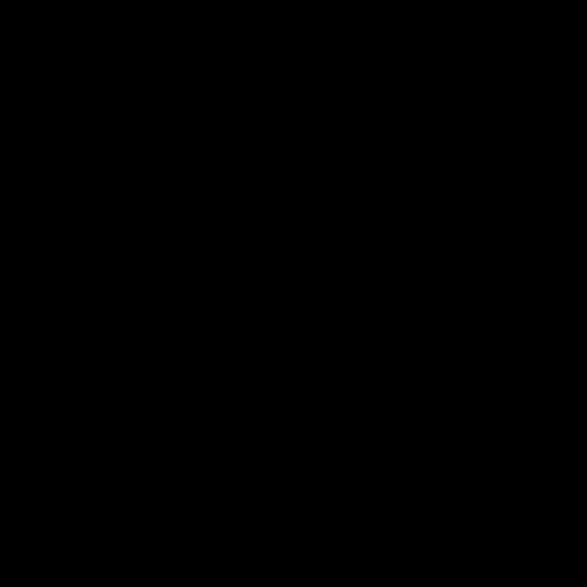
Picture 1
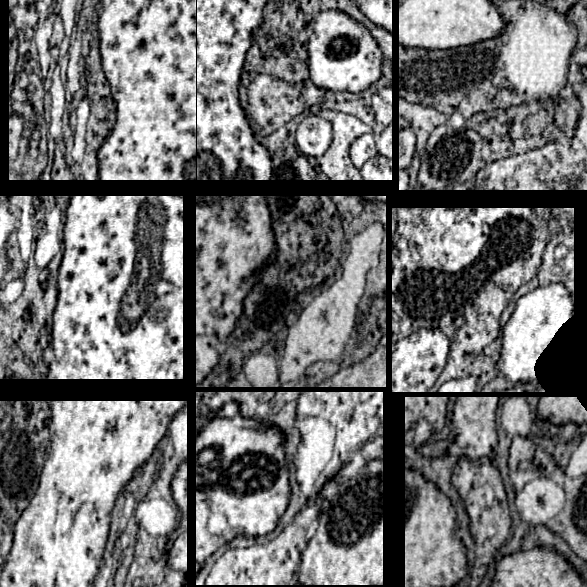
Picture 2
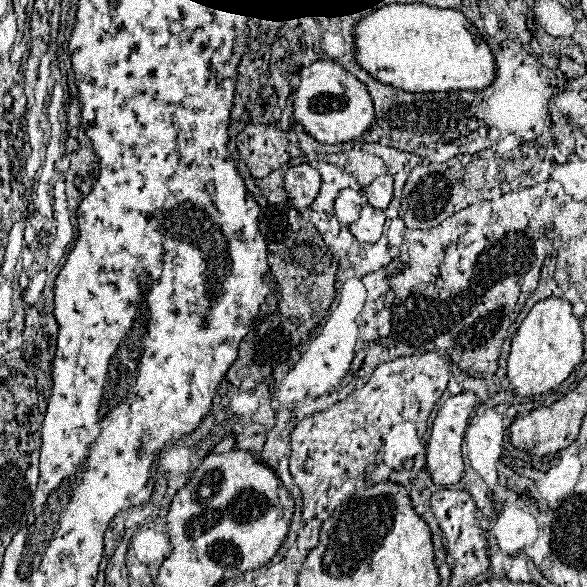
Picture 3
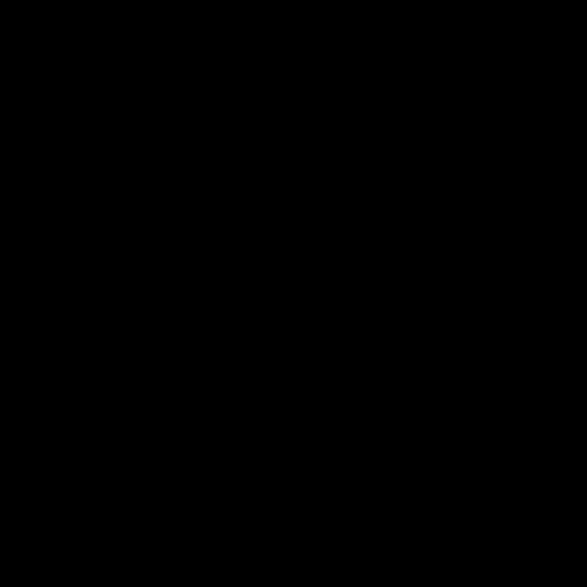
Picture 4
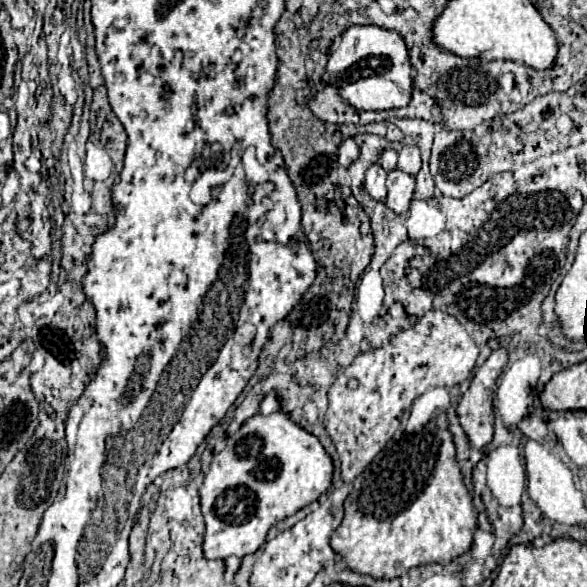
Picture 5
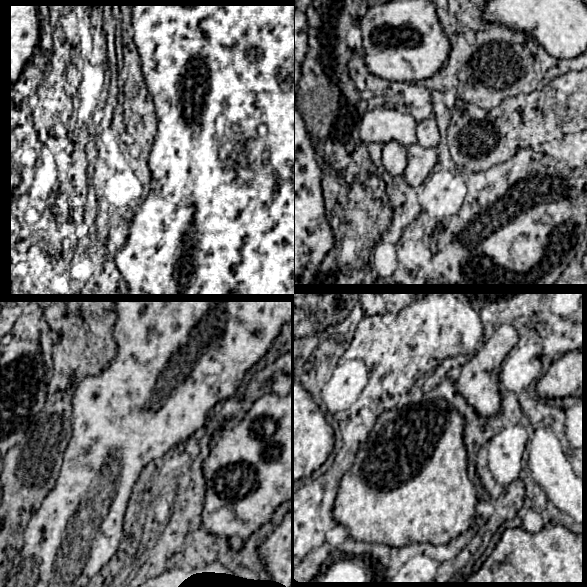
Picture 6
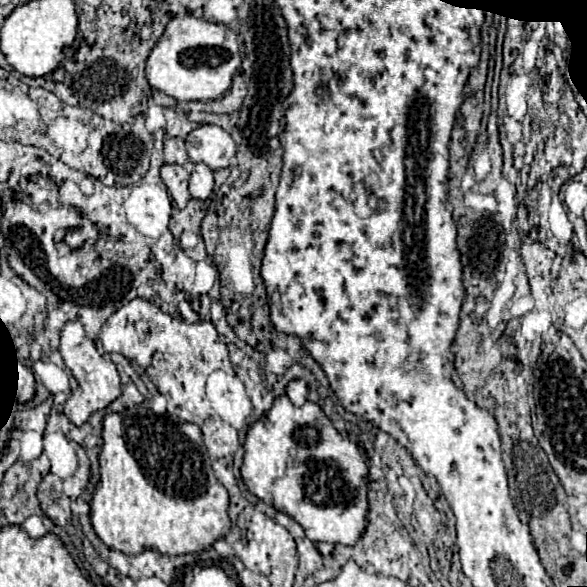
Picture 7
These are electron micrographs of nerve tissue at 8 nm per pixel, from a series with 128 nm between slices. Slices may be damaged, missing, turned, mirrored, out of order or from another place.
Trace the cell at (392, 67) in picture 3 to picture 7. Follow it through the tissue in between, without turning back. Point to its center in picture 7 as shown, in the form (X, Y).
(35, 37)

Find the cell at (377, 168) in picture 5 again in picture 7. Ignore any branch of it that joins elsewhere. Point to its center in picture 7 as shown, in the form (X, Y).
(200, 180)

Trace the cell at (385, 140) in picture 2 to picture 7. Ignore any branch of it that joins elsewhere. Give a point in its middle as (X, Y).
(174, 153)

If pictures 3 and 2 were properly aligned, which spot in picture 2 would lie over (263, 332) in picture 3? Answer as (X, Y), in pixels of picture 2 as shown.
(277, 293)

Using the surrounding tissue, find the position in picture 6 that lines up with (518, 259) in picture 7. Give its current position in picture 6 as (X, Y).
(88, 237)

